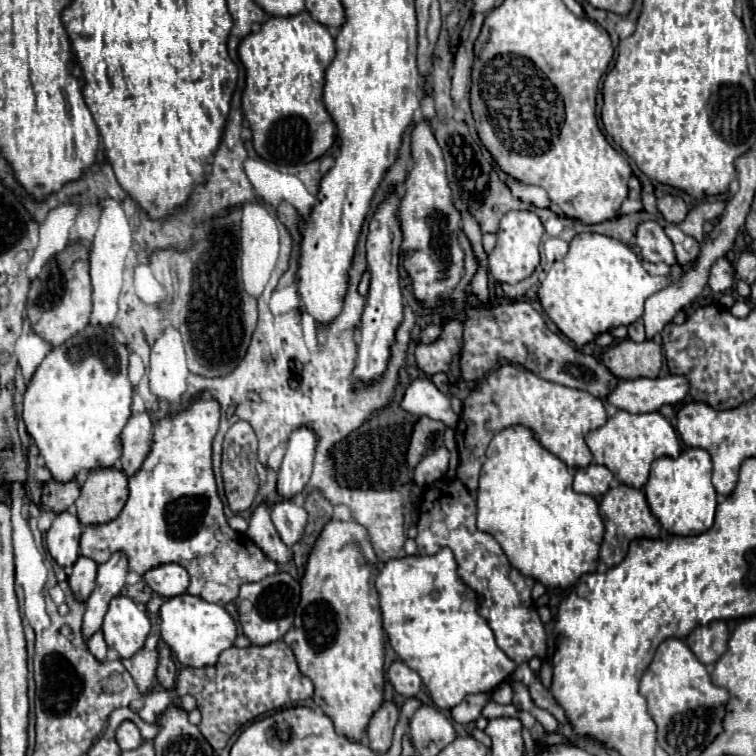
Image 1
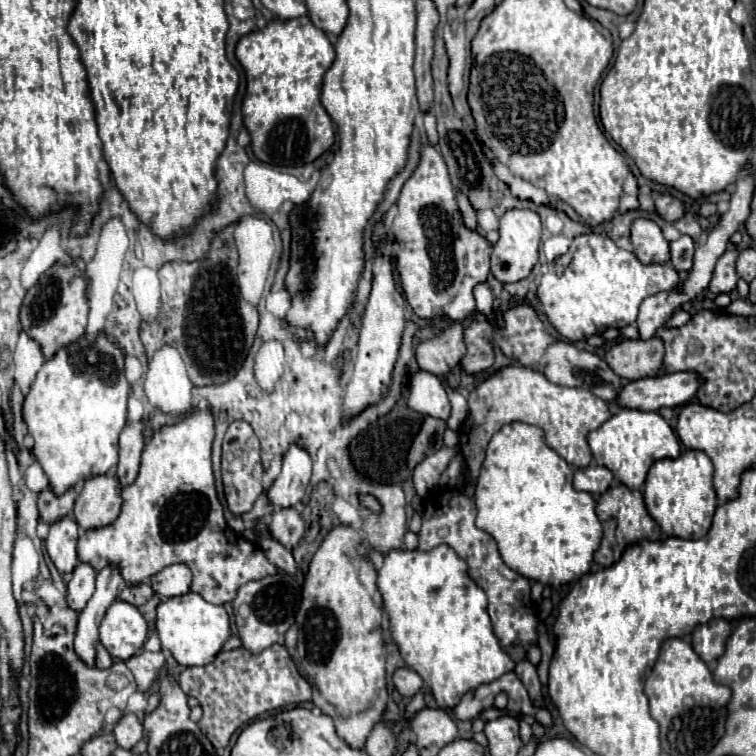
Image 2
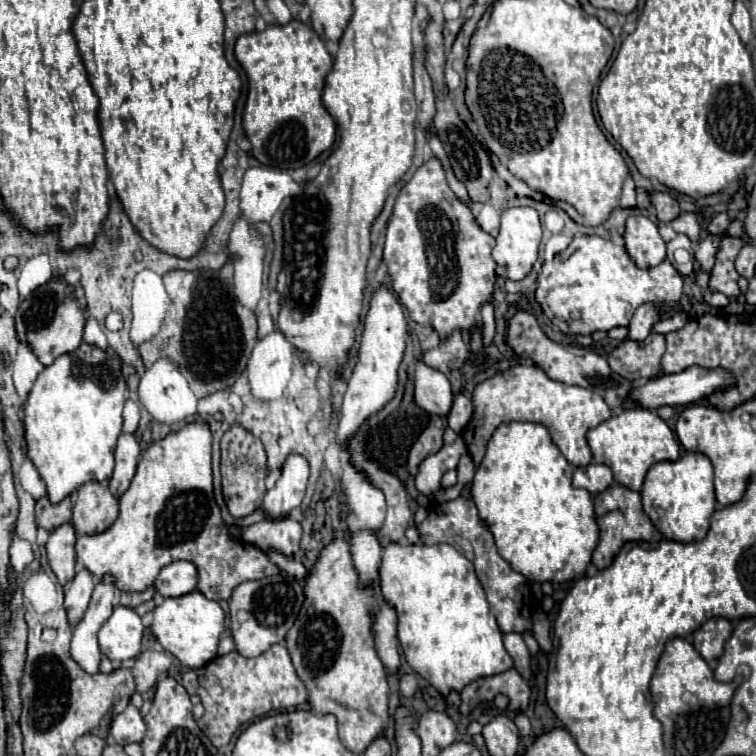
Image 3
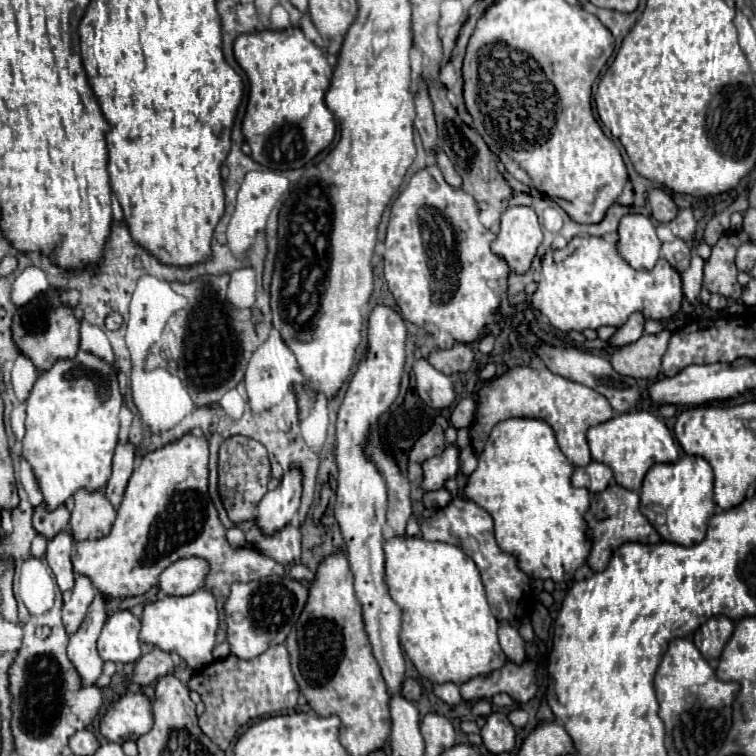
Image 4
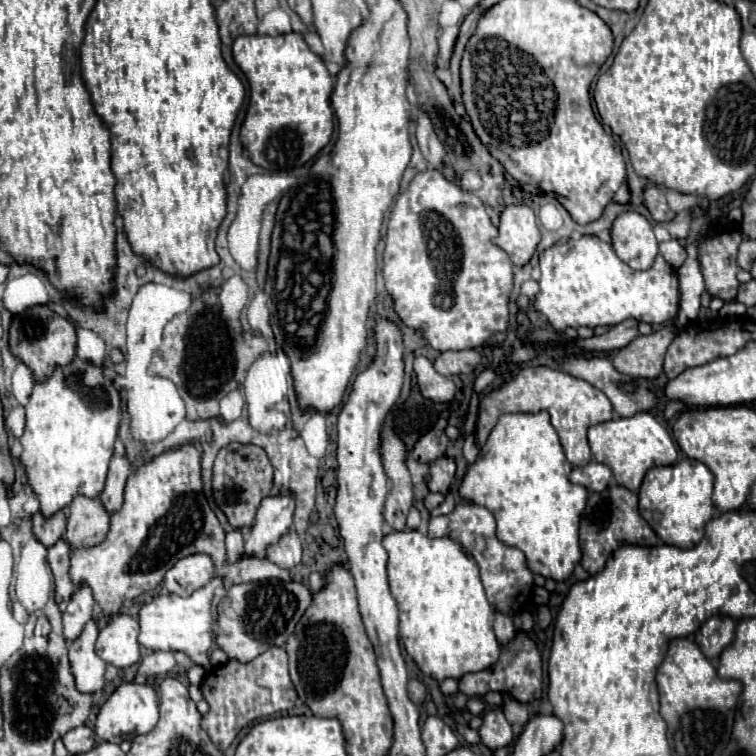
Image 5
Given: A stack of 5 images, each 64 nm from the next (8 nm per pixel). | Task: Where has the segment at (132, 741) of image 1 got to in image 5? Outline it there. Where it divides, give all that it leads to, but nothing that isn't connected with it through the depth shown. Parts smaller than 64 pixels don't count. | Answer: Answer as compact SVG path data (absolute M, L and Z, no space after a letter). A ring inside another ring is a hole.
M136 680L122 682L98 712L96 736L106 740L106 742L120 744L122 740L130 740L138 734L148 734L148 730L152 730L156 726L158 716L160 716L160 712L158 712L158 692L154 688L154 684L136 682Z

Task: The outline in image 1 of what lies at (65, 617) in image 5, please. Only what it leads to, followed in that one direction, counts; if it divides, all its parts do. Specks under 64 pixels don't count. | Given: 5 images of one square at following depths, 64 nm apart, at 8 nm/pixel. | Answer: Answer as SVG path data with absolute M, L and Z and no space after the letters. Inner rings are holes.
M80 556L68 578L68 584L78 602L86 602L90 598L94 590L94 580L96 580L96 564L90 558Z

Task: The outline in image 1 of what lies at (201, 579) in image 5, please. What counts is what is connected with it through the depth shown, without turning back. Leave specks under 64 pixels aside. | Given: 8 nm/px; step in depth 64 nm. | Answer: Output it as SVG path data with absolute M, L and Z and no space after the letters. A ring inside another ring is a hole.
M164 564L144 574L146 584L160 596L172 598L186 592L190 584L190 576L184 566L180 564Z

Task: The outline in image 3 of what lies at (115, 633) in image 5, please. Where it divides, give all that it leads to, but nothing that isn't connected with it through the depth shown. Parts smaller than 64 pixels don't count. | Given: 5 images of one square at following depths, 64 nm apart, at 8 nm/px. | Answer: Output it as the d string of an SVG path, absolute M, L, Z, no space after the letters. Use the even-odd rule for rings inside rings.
M116 606L112 616L98 632L102 656L108 660L130 660L142 650L144 624L140 616L126 606Z

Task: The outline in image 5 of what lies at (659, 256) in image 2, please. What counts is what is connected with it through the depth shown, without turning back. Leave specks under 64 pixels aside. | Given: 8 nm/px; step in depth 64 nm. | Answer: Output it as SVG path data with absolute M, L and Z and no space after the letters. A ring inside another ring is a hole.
M622 212L616 216L610 228L612 248L616 256L634 270L646 270L652 266L658 254L658 242L654 238L650 222L638 212Z

